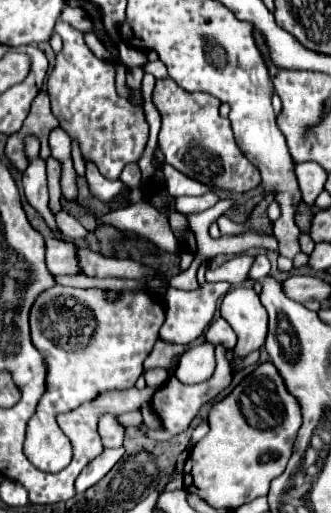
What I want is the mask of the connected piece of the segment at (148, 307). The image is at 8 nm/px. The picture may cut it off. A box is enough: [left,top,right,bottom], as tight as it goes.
[25,285,165,473]

